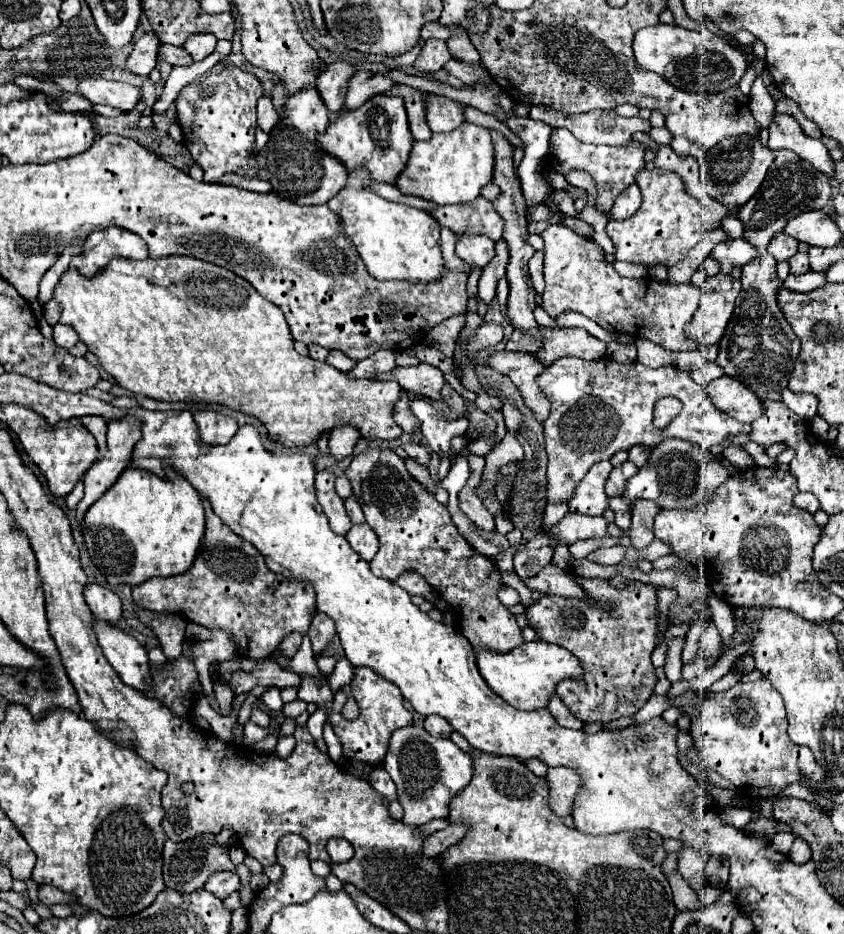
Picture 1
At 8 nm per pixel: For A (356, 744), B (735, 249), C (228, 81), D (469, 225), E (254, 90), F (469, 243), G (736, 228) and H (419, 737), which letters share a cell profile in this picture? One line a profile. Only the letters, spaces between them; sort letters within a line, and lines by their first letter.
A
B
C E
D
F
G
H

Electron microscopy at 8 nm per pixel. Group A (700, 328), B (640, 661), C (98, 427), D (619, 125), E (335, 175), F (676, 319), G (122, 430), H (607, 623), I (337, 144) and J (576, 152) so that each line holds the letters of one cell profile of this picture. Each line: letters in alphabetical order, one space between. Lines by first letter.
A
B H
C
D
E
F
G
I
J

